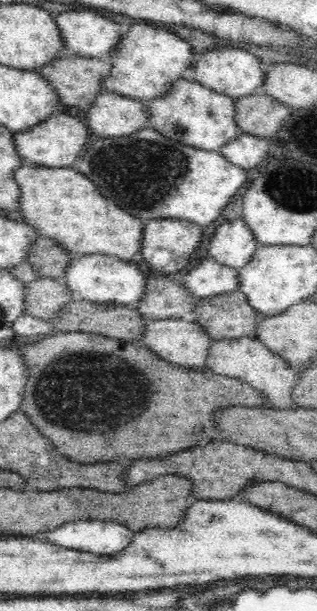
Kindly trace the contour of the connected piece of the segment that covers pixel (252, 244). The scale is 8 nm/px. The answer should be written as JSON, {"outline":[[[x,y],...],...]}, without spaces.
{"outline":[[[238,218],[216,228],[207,254],[216,262],[238,269],[252,258],[257,245],[244,218]]]}

